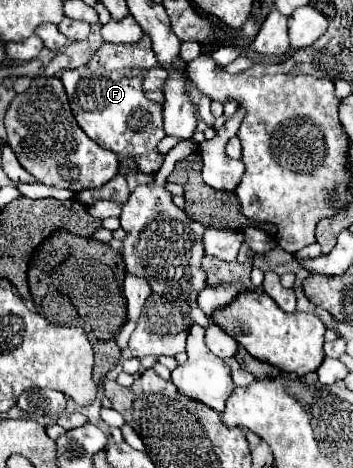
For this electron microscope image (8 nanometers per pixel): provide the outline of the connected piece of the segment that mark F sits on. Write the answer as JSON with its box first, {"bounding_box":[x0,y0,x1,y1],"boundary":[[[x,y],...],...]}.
{"bounding_box":[60,33,166,173],"boundary":[[[144,33],[144,37],[136,43],[122,43],[122,45],[104,43],[94,53],[94,57],[90,59],[90,63],[86,67],[64,71],[60,77],[64,83],[64,89],[68,93],[72,113],[74,113],[78,125],[82,127],[82,131],[88,137],[92,137],[92,141],[96,141],[102,149],[110,149],[114,153],[120,153],[118,159],[128,157],[128,155],[136,157],[142,173],[156,173],[164,161],[162,155],[158,155],[158,151],[156,151],[156,145],[166,135],[162,129],[162,105],[148,101],[142,91],[142,77],[144,77],[146,69],[152,69],[154,65],[160,65],[160,63],[154,57],[150,37],[146,37],[146,33]]]}

